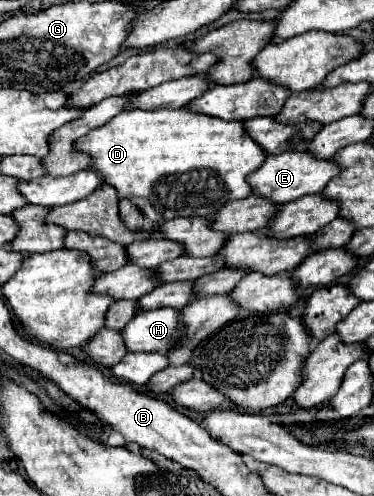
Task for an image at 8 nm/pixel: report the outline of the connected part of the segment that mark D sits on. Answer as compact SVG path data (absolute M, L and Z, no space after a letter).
M187 106L169 110L125 110L125 114L117 114L109 124L93 130L93 134L79 138L77 148L93 156L91 168L105 174L105 182L117 188L119 198L131 198L151 222L165 222L179 216L215 216L227 202L247 198L253 192L247 176L259 170L267 158L267 152L249 138L243 120L227 122L197 114Z

